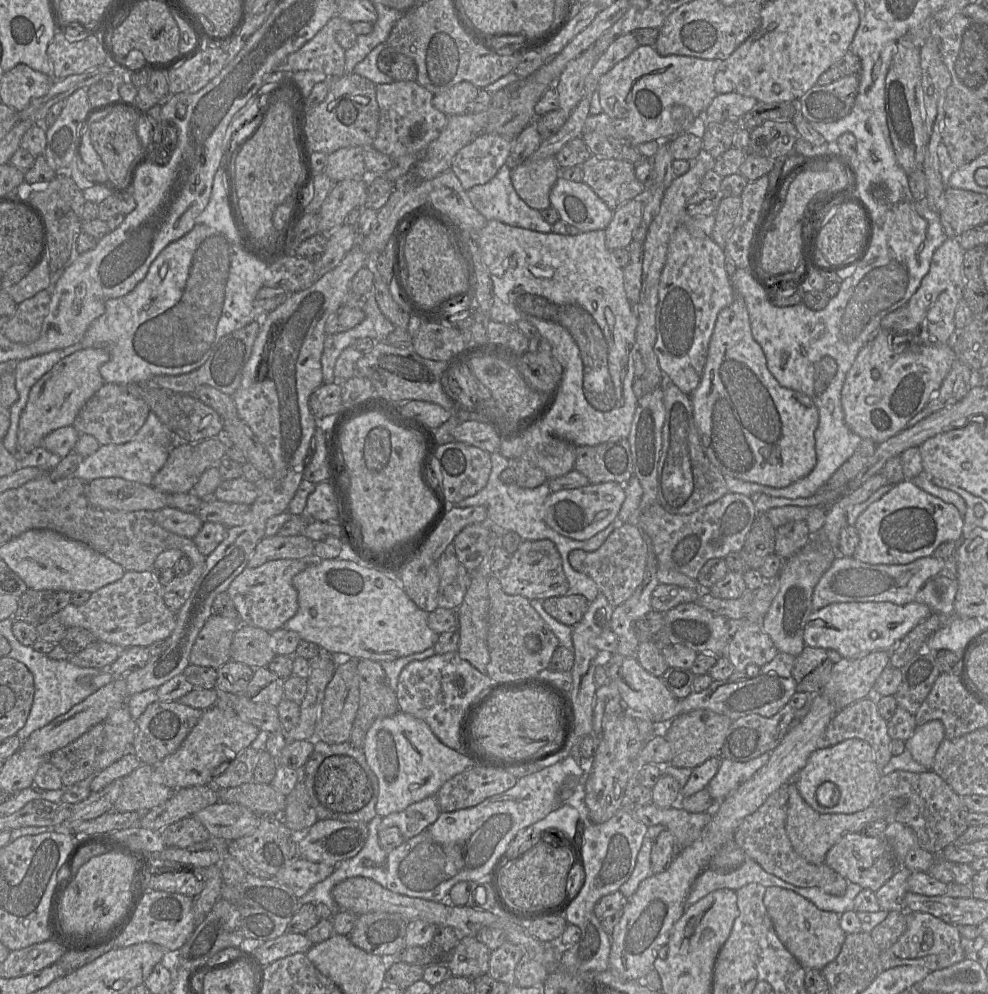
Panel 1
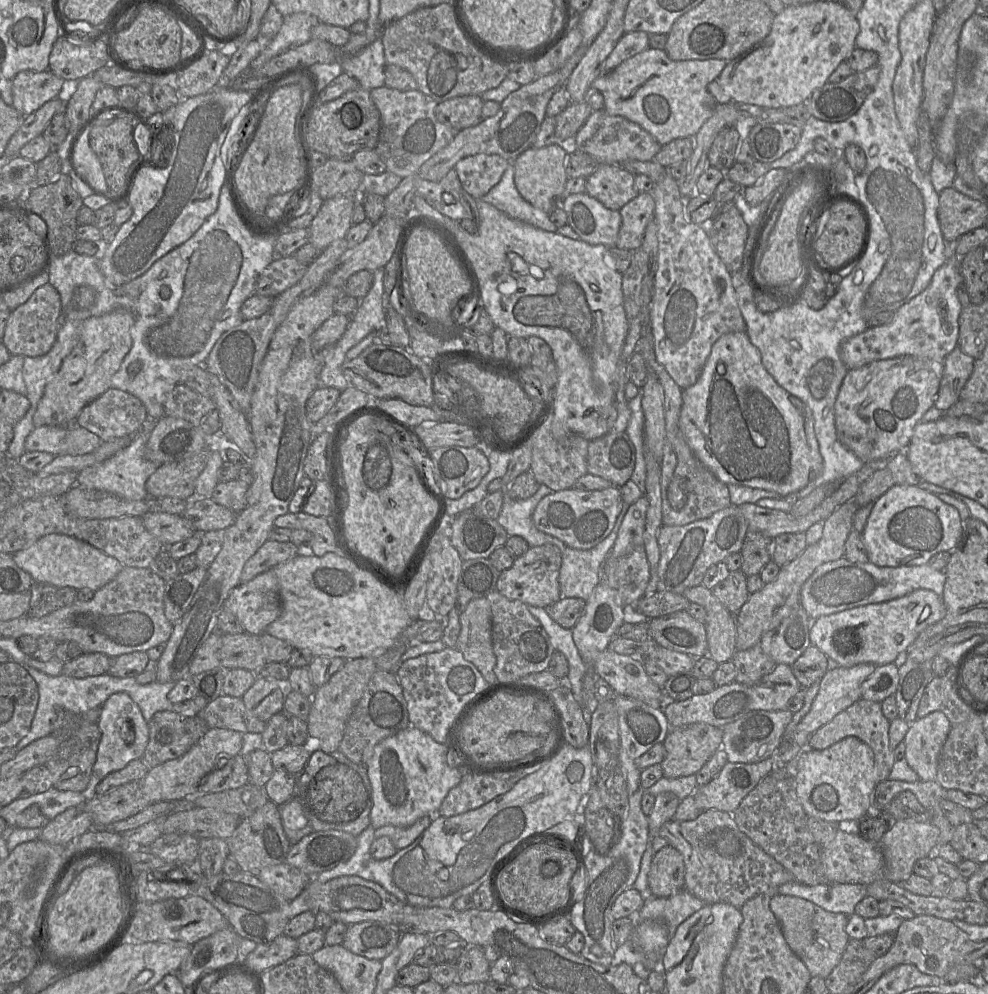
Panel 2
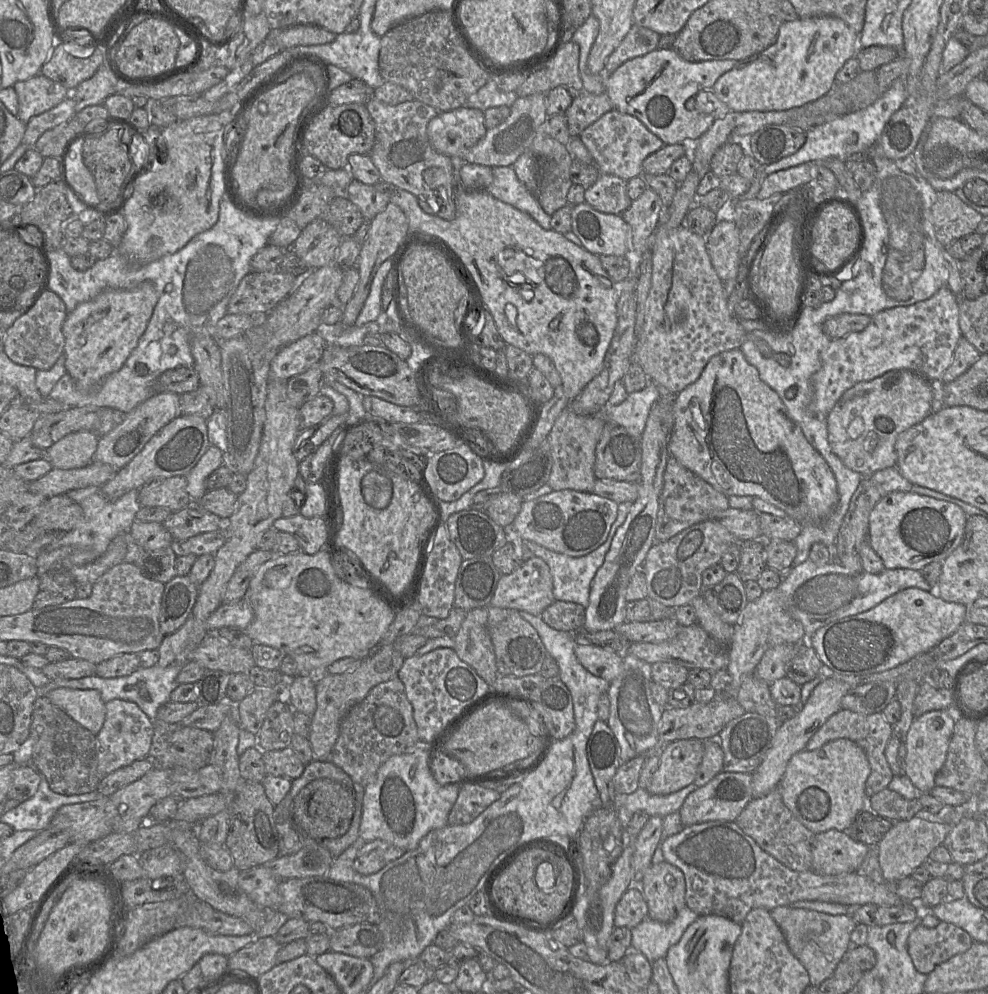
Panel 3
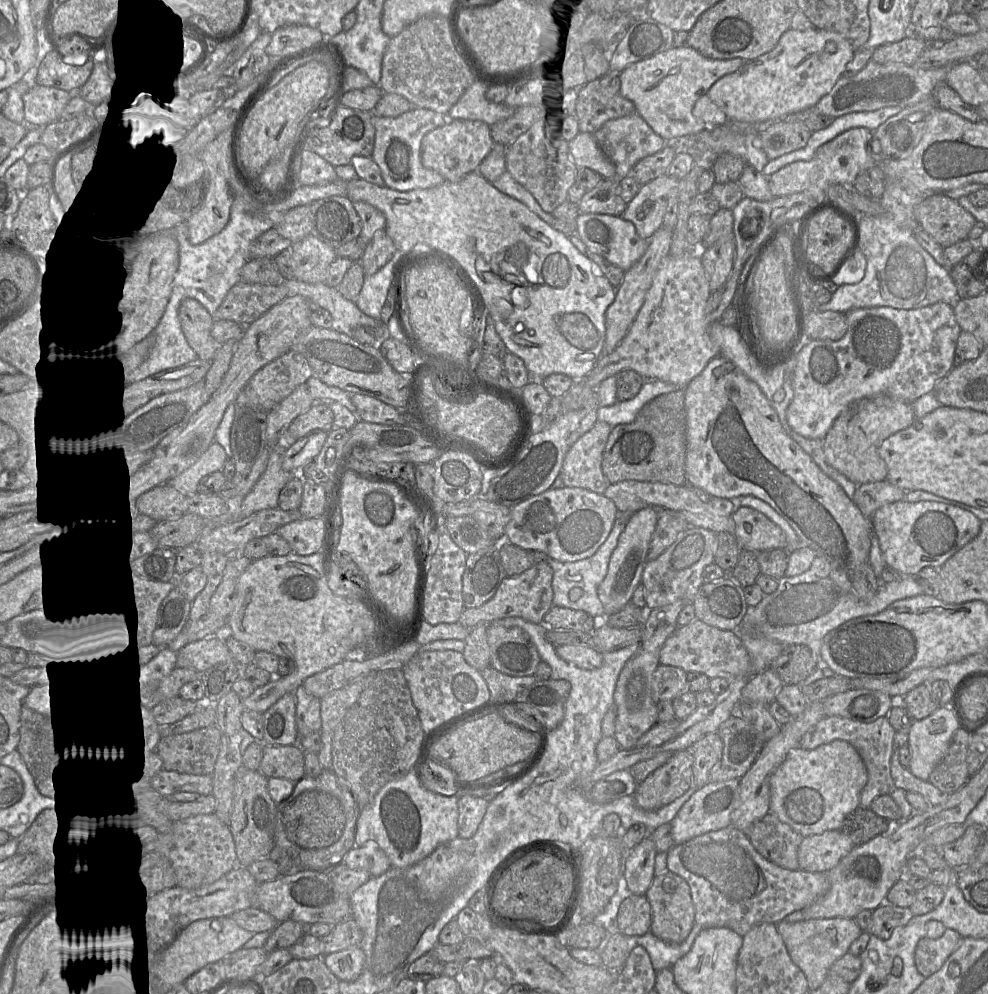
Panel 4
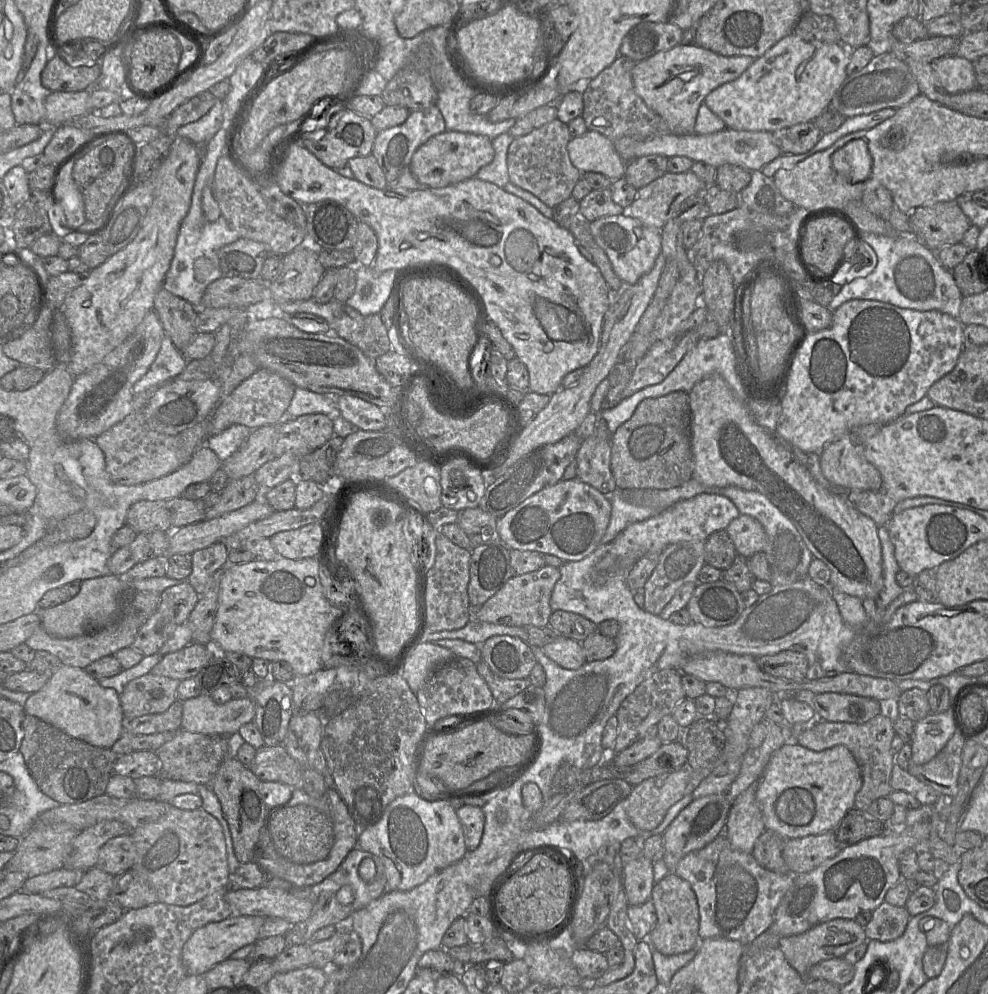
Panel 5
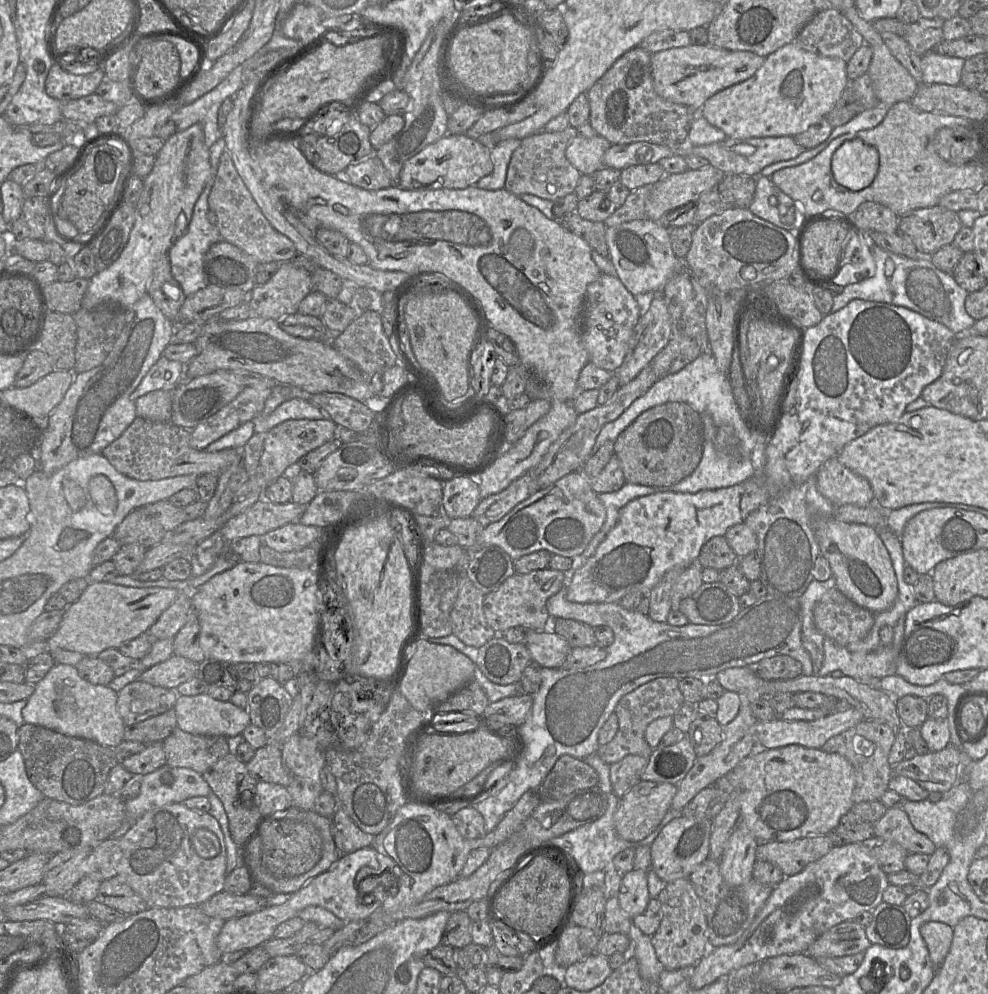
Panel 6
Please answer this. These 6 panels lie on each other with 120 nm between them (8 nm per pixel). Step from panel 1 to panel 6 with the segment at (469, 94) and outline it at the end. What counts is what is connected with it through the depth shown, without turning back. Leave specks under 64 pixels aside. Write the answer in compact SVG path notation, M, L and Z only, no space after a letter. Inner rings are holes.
M446 134L408 159L400 172L399 186L403 189L465 189L493 171L490 145L466 134Z

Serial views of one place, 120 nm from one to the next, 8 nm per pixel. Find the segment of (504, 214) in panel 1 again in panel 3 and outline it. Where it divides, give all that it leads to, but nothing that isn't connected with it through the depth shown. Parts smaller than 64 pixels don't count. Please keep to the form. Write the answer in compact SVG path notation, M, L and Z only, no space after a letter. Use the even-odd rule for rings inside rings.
M512 166L493 167L493 182L486 189L501 202L529 214L543 229L551 230L551 216L537 200L535 193L529 191L518 179Z

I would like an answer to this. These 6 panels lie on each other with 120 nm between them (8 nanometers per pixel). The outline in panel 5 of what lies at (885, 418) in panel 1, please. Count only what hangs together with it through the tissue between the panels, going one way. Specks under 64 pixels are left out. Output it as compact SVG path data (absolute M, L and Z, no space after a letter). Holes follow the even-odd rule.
M886 424L860 426L829 443L820 453L823 475L830 482L849 490L882 490L882 476L879 470L865 458L864 451L868 440L876 435L883 425Z

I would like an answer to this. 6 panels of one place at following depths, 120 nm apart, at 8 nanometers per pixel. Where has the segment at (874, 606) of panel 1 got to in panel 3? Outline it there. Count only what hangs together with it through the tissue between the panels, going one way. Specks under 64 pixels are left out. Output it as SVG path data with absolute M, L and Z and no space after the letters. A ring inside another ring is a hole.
M911 587L865 612L818 629L808 643L835 674L869 675L890 670L938 646L966 622L965 616L963 604L947 602L935 591Z

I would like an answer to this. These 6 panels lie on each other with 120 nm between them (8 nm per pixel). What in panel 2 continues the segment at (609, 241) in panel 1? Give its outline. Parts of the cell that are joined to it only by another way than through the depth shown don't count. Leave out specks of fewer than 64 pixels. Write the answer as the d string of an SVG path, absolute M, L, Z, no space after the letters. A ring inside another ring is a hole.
M639 193L619 213L621 227L615 247L629 251L641 248L648 222L654 218L655 201L651 193Z

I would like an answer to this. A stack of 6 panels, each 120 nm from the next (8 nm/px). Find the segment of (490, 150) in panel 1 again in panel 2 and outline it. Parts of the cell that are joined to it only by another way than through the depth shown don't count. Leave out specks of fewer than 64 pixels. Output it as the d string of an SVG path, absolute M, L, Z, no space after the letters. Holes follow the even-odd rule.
M476 154L459 160L454 170L463 191L479 200L499 183L509 164L513 162L498 155Z

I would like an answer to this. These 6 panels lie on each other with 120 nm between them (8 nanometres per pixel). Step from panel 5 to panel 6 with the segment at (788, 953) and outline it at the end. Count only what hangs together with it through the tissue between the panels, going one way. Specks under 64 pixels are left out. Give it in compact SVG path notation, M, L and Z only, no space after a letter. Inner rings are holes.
M854 920L841 922L820 935L807 949L812 958L842 957L864 952L871 942L865 927Z

